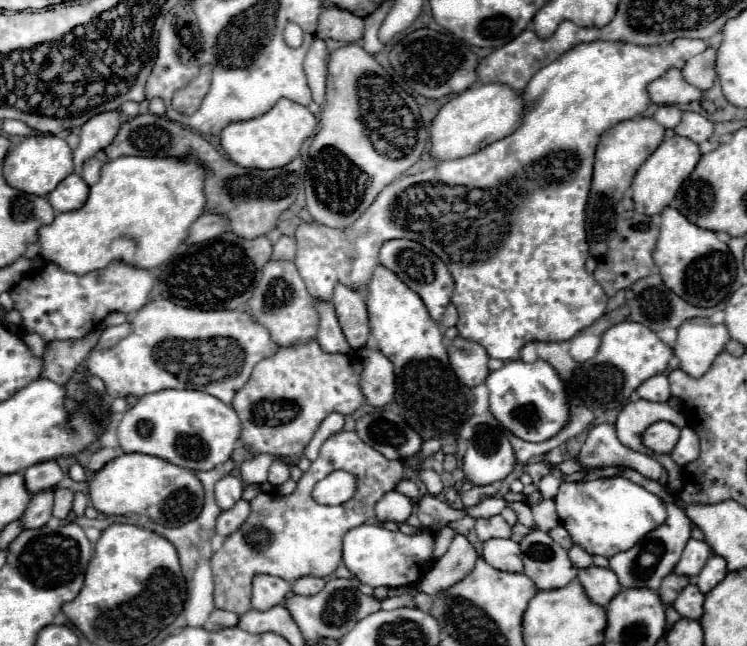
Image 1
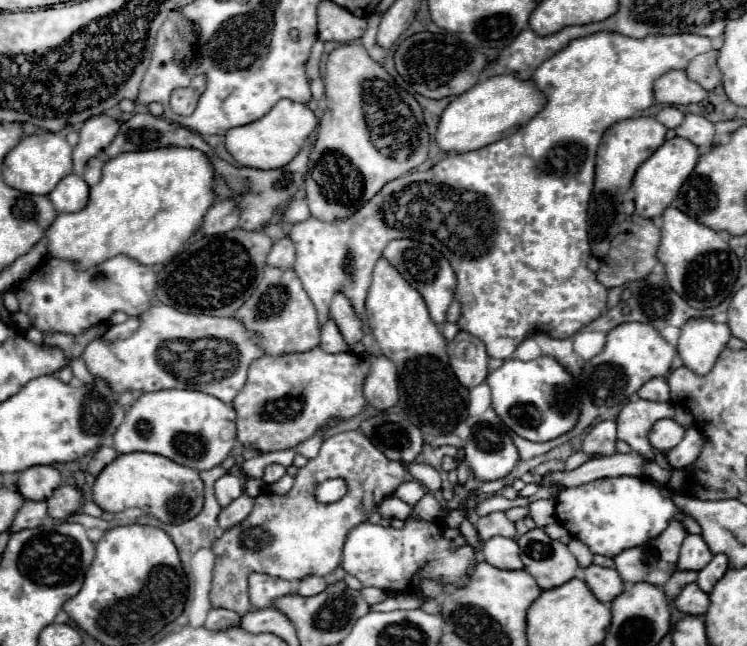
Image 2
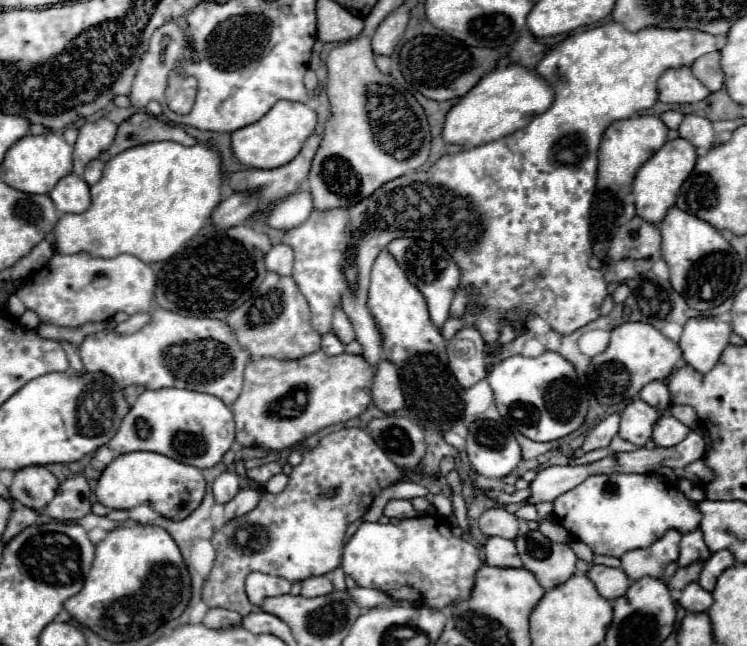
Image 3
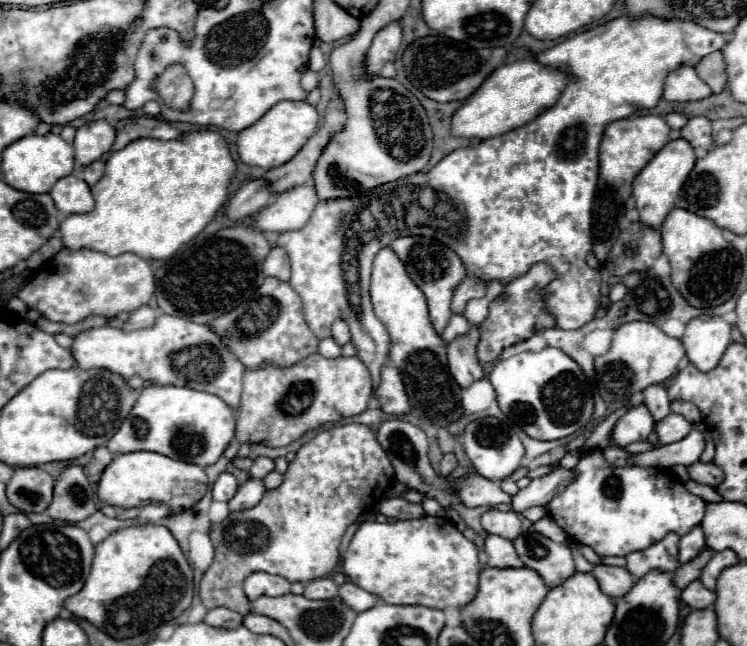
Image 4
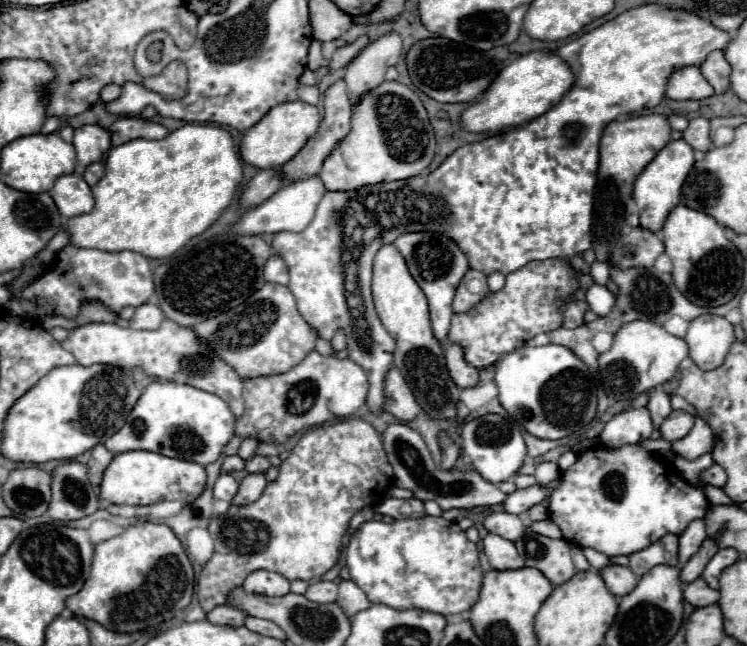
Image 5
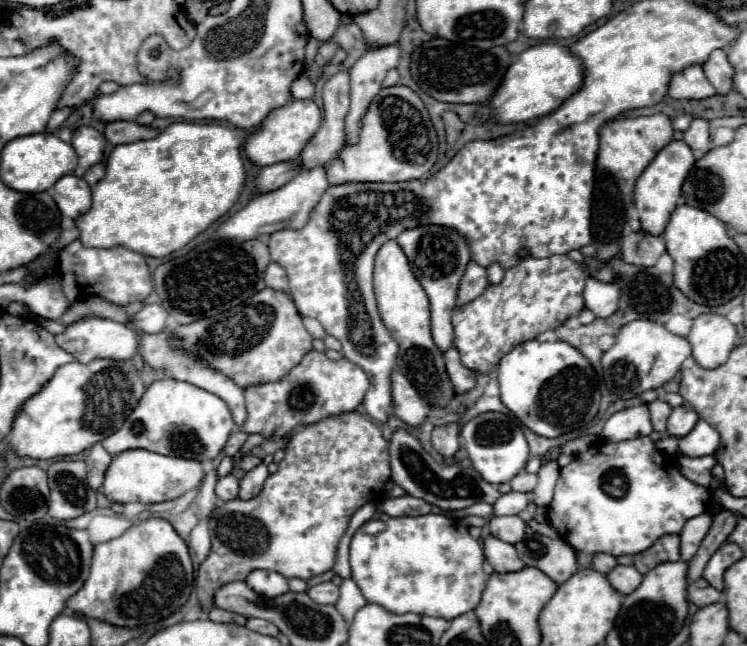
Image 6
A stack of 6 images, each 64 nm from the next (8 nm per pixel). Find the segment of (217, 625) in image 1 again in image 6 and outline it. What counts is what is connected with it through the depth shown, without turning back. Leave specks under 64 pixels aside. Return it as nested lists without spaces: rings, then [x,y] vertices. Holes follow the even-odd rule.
[[[212,608],[208,612],[208,618],[214,620],[214,622],[234,622],[234,624],[244,624],[246,622],[244,616],[234,614],[234,612],[226,612],[226,610],[220,610],[220,608]]]

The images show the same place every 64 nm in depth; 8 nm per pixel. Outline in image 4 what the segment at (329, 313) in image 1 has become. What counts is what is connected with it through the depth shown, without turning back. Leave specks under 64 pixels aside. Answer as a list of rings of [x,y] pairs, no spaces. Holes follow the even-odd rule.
[[[332,338],[320,340],[320,344],[318,344],[318,354],[326,356],[326,358],[338,358],[340,352],[342,352],[342,348]]]

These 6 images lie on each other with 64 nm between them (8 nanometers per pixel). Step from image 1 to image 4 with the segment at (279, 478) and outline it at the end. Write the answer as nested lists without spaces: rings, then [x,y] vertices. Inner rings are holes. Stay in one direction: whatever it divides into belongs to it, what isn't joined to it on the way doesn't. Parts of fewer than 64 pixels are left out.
[[[256,458],[254,462],[252,462],[252,468],[248,470],[248,474],[252,476],[252,478],[264,478],[268,472],[272,472],[274,470],[274,462],[270,460],[270,458]]]

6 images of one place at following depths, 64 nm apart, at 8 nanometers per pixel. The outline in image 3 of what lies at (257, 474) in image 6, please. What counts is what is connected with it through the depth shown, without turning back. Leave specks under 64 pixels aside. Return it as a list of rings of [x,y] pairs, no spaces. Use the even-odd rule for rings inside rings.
[[[242,488],[228,504],[226,504],[226,512],[224,512],[224,518],[230,520],[230,516],[244,516],[246,512],[250,512],[258,500],[262,496],[262,490],[260,488]]]

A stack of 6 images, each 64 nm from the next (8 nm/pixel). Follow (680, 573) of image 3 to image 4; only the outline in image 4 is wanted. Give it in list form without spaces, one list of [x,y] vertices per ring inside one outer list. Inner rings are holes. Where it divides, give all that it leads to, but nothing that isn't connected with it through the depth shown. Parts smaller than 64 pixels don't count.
[[[704,546],[702,552],[700,552],[696,558],[692,558],[690,562],[682,564],[682,566],[676,570],[676,574],[674,574],[674,584],[676,584],[678,588],[686,588],[690,582],[698,580],[702,568],[710,562],[712,556],[714,556],[714,550],[708,548],[708,546]]]

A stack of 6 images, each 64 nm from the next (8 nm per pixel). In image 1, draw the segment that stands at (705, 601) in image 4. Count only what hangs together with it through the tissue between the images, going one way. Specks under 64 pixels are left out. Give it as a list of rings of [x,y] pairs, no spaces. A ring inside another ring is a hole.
[[[688,584],[680,596],[676,598],[674,602],[674,608],[676,612],[682,616],[682,618],[690,618],[690,620],[700,620],[702,614],[704,614],[704,594],[698,590],[696,584]]]

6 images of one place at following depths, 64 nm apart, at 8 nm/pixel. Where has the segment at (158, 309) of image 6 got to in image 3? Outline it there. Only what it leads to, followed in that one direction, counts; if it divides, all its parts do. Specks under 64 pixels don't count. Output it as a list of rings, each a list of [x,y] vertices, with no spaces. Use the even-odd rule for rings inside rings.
[[[138,312],[138,314],[132,314],[126,322],[118,324],[116,332],[118,334],[132,334],[132,332],[138,332],[142,326],[146,326],[148,322],[150,322],[150,312]]]

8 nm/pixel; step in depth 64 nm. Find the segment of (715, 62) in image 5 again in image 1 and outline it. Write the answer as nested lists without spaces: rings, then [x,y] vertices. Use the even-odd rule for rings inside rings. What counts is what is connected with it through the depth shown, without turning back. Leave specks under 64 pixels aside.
[[[708,48],[706,52],[690,58],[686,62],[686,66],[682,68],[684,80],[690,82],[690,84],[694,84],[696,88],[702,88],[702,90],[712,88],[712,84],[716,80],[714,60],[716,60],[716,50],[714,48]]]

